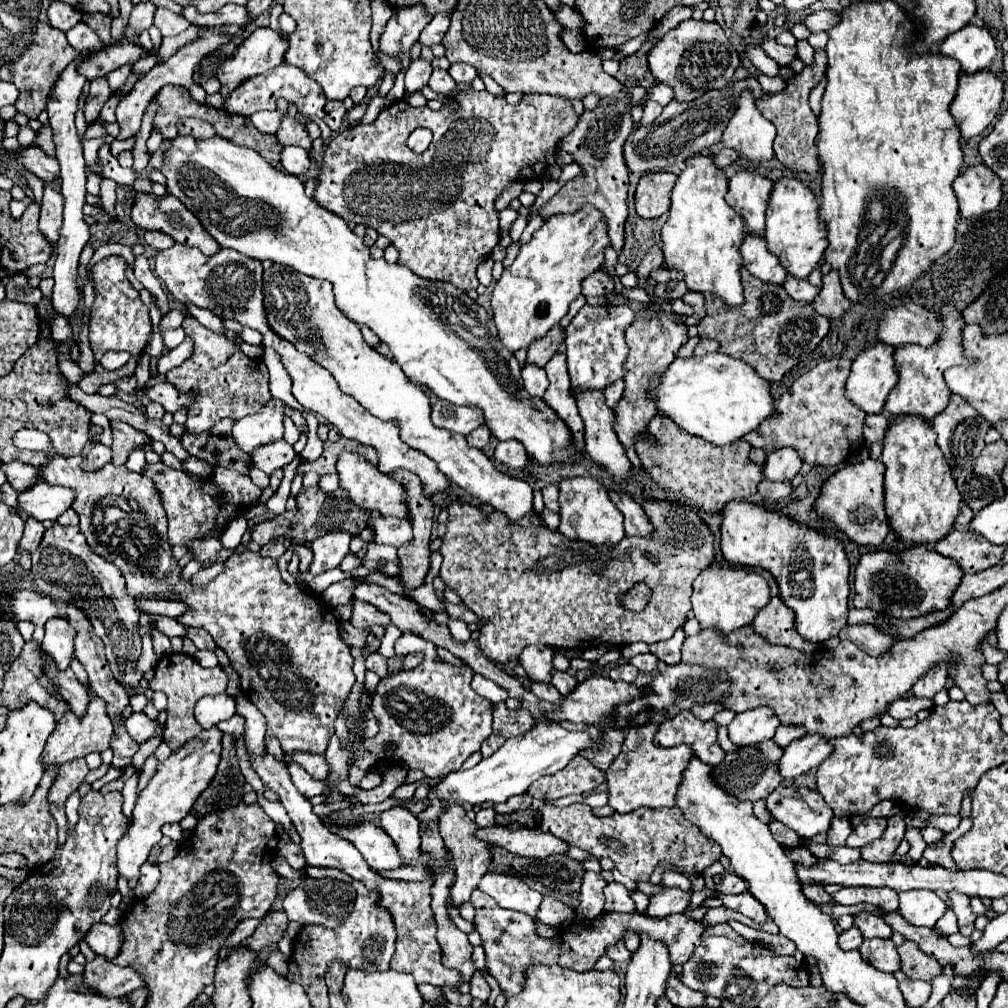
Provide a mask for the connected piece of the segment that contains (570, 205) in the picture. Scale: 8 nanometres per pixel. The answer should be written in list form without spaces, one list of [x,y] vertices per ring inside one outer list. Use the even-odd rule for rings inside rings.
[[[600,99],[600,105],[596,111],[586,111],[574,131],[560,141],[560,149],[568,151],[574,155],[574,159],[580,165],[580,175],[570,179],[540,211],[542,217],[558,215],[558,213],[576,213],[584,205],[594,205],[608,227],[608,237],[612,241],[612,247],[616,249],[618,255],[622,255],[624,247],[624,223],[628,217],[626,209],[626,193],[628,193],[628,169],[624,163],[622,155],[622,145],[626,137],[632,131],[632,117],[630,117],[630,101],[620,99],[620,101],[610,101],[610,99]]]

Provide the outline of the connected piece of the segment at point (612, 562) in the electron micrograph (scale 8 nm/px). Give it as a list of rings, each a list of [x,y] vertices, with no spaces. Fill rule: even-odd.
[[[452,501],[448,505],[448,513],[450,513],[450,519],[448,519],[448,525],[446,525],[446,535],[442,537],[442,567],[440,567],[440,577],[442,581],[458,593],[458,597],[464,601],[464,605],[474,611],[478,617],[486,617],[488,623],[482,627],[480,631],[480,649],[482,653],[494,661],[494,663],[500,663],[500,665],[508,665],[508,663],[518,663],[518,657],[522,653],[524,647],[528,645],[546,645],[546,647],[556,647],[556,649],[568,649],[568,651],[576,651],[576,653],[582,653],[586,649],[592,649],[592,647],[598,647],[602,643],[610,643],[610,645],[626,645],[626,643],[634,643],[634,641],[644,641],[644,643],[658,643],[658,641],[666,641],[674,635],[676,629],[680,629],[684,623],[686,623],[686,615],[690,613],[690,595],[692,595],[692,583],[694,579],[712,563],[714,559],[714,537],[710,533],[710,529],[706,527],[706,523],[698,517],[698,513],[682,507],[680,503],[670,503],[670,501],[646,501],[644,503],[644,511],[646,515],[650,517],[650,521],[654,523],[656,531],[652,533],[652,537],[624,537],[618,545],[588,545],[588,543],[578,543],[578,541],[568,541],[562,533],[558,531],[550,531],[550,529],[544,529],[540,525],[534,525],[534,519],[530,519],[530,525],[520,525],[520,527],[514,527],[510,525],[510,521],[506,519],[504,513],[500,511],[484,511],[480,509],[478,505],[470,505],[466,501]],[[636,583],[646,583],[650,589],[652,589],[652,597],[648,601],[648,605],[638,613],[638,611],[630,611],[626,607],[622,607],[620,603],[620,597],[626,595],[630,589],[634,589]]]

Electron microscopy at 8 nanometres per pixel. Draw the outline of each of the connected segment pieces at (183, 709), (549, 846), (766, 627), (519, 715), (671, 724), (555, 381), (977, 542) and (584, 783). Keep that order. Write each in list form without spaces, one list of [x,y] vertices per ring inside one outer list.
[[[172,653],[162,657],[156,667],[154,667],[154,679],[150,681],[150,687],[154,691],[164,691],[168,697],[168,707],[166,707],[166,725],[164,725],[164,741],[170,745],[172,751],[182,749],[192,737],[200,735],[202,727],[194,719],[194,705],[198,699],[204,695],[214,695],[214,693],[224,693],[228,685],[228,675],[224,673],[222,667],[214,669],[204,669],[194,657],[184,655],[184,653]]]
[[[494,825],[494,827],[486,827],[486,829],[478,829],[476,835],[492,845],[512,851],[514,855],[534,857],[534,859],[544,859],[544,857],[550,857],[556,853],[566,853],[570,849],[570,845],[566,841],[552,837],[552,833],[544,833],[540,827],[510,831],[506,827]]]
[[[772,597],[770,603],[754,617],[752,621],[754,631],[768,639],[772,645],[786,645],[800,651],[816,651],[818,643],[806,641],[794,629],[794,613],[784,605],[780,597]]]
[[[506,703],[494,705],[494,733],[484,741],[484,745],[482,745],[482,755],[484,755],[484,757],[492,755],[498,747],[502,747],[502,743],[504,743],[508,737],[522,735],[524,731],[532,729],[532,725],[534,725],[532,715],[530,715],[526,709],[510,711],[510,709],[506,707]]]
[[[690,711],[678,713],[672,721],[664,721],[660,731],[654,737],[658,747],[676,747],[688,745],[702,763],[720,765],[726,757],[724,749],[716,743],[716,723],[714,721],[700,721]]]
[[[556,353],[552,357],[552,361],[546,363],[544,369],[550,379],[550,385],[544,393],[544,401],[556,411],[556,415],[560,419],[564,419],[568,423],[568,427],[572,429],[572,435],[574,435],[574,443],[578,447],[582,447],[584,445],[584,423],[582,423],[582,417],[578,415],[576,401],[570,395],[570,379],[568,379],[568,371],[566,371],[564,353]]]
[[[952,529],[952,533],[940,539],[934,549],[946,557],[952,557],[966,573],[980,573],[998,565],[1006,551],[1006,547],[992,545],[982,535],[972,533],[968,529]]]
[[[574,757],[560,773],[540,777],[540,781],[534,781],[534,785],[528,789],[528,795],[534,799],[550,801],[572,793],[592,791],[604,781],[604,771],[596,769],[586,757]]]

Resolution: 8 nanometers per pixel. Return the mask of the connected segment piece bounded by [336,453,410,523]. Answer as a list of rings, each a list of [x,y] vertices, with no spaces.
[[[342,453],[338,457],[336,469],[338,469],[338,477],[340,477],[340,487],[348,491],[348,495],[352,497],[352,501],[356,501],[356,505],[360,505],[360,509],[380,511],[384,517],[390,515],[390,517],[404,519],[410,523],[408,505],[404,505],[404,485],[400,485],[396,479],[380,473],[378,467],[368,463],[358,453]]]

